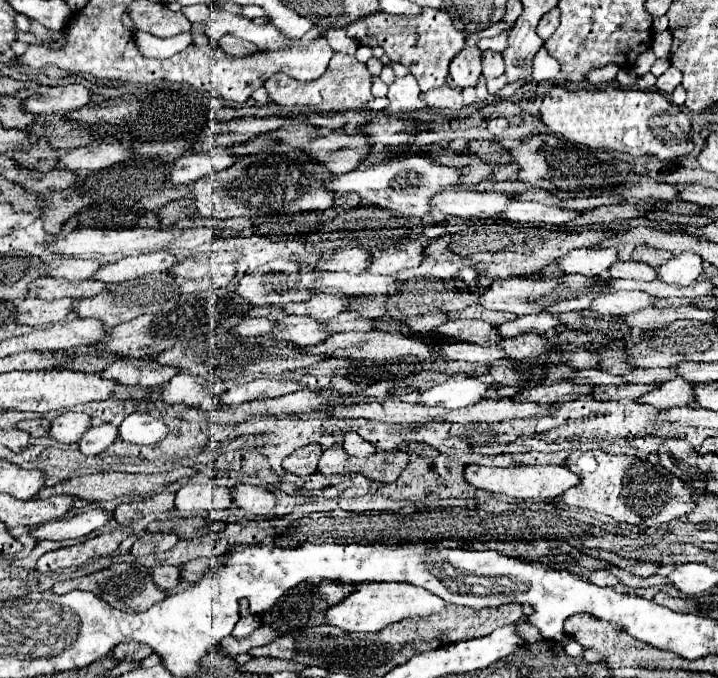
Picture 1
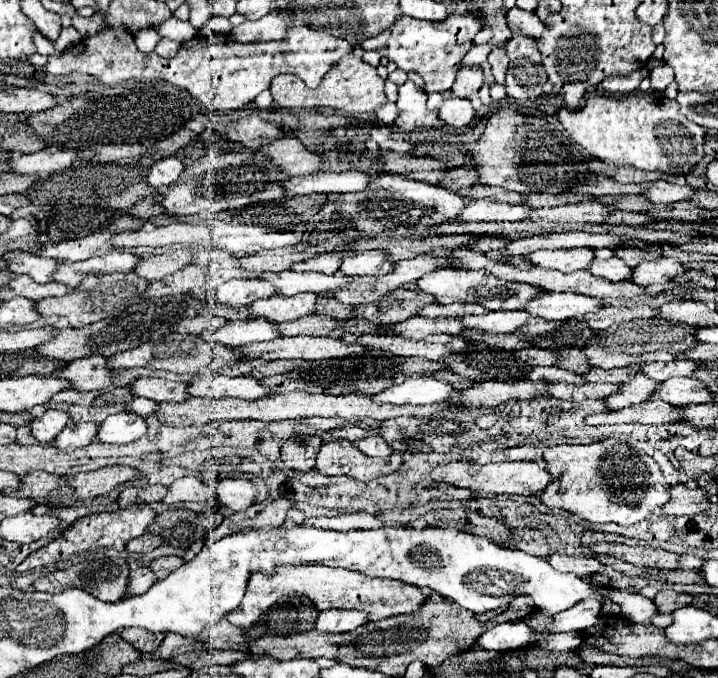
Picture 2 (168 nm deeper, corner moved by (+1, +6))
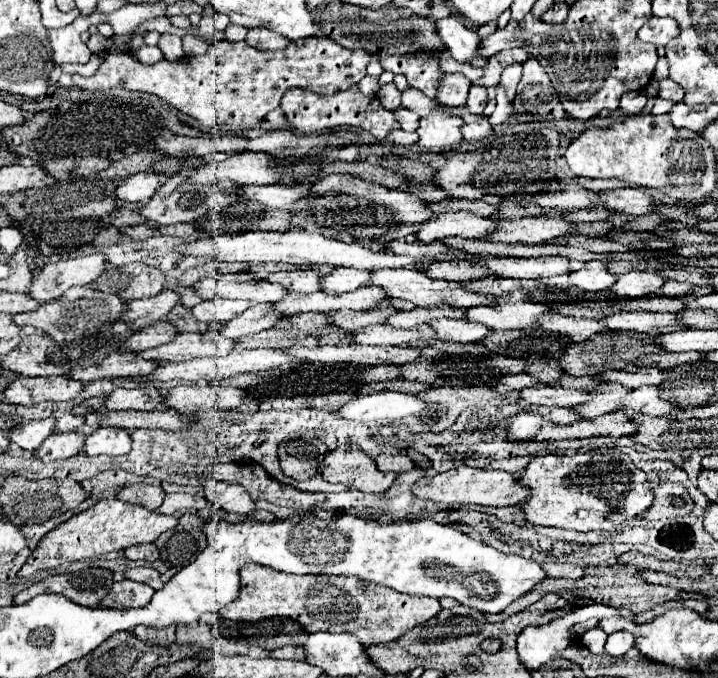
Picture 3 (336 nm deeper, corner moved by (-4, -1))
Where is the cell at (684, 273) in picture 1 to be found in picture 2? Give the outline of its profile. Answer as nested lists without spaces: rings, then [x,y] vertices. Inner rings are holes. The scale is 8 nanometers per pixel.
[[[657,258],[653,262],[641,262],[631,272],[631,282],[637,286],[649,286],[649,284],[665,284],[673,280],[675,276],[683,274],[683,266],[677,258]]]

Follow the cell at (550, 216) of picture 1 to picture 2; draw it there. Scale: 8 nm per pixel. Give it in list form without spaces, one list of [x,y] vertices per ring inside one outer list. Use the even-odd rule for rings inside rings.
[[[469,200],[469,204],[459,212],[455,222],[515,222],[525,220],[529,206],[525,204],[503,204],[491,200]]]

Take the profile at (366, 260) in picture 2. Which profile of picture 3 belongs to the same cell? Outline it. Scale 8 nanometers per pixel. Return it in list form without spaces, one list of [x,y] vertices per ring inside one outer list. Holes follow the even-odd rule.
[[[340,267],[328,273],[322,281],[322,289],[330,295],[340,295],[348,291],[356,291],[358,287],[366,285],[372,277],[372,271],[364,269],[352,269],[352,267]]]

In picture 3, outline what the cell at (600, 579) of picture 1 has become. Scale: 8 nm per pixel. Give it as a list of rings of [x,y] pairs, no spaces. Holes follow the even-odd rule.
[[[546,563],[542,569],[552,577],[564,577],[564,579],[576,579],[584,575],[584,569],[574,563]]]

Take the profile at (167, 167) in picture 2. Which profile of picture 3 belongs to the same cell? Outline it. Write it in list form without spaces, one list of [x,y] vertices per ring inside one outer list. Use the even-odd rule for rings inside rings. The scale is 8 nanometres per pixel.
[[[144,171],[144,173],[136,173],[132,177],[128,177],[118,189],[116,189],[116,197],[122,201],[130,201],[130,203],[138,203],[138,201],[148,201],[166,181],[166,175],[154,173],[154,171]]]

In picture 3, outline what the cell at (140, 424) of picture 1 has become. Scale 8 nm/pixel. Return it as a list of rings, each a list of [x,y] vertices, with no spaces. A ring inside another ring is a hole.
[[[102,427],[86,437],[86,455],[124,455],[132,449],[130,431],[124,427]]]

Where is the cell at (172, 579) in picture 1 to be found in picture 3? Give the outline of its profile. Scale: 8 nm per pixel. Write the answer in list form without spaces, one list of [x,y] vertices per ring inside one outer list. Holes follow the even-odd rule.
[[[118,581],[112,587],[112,593],[108,593],[108,597],[104,597],[102,607],[110,607],[110,609],[130,609],[130,607],[144,607],[152,595],[156,591],[144,583],[138,581]]]

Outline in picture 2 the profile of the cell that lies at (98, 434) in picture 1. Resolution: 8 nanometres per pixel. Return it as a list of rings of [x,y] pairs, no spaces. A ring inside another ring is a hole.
[[[71,422],[69,426],[65,426],[59,436],[55,438],[55,448],[59,450],[75,450],[75,448],[83,448],[87,444],[91,444],[97,436],[97,424],[93,422]]]

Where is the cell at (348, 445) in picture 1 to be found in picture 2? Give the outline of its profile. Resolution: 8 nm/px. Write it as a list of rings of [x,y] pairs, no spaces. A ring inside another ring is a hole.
[[[371,436],[371,438],[365,438],[365,440],[359,440],[355,442],[355,446],[367,454],[367,456],[379,456],[379,458],[385,458],[393,452],[393,448],[381,438],[381,436]]]

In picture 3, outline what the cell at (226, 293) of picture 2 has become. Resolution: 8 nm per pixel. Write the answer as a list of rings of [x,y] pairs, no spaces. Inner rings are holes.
[[[208,299],[192,307],[192,315],[198,321],[208,321],[208,323],[218,323],[218,321],[230,321],[236,315],[244,313],[250,307],[250,301],[240,301],[240,299]]]

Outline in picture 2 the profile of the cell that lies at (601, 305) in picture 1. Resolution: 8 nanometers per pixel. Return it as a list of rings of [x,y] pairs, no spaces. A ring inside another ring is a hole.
[[[543,292],[543,294],[537,294],[523,310],[543,320],[567,320],[567,318],[579,318],[587,312],[595,312],[599,308],[603,308],[599,298],[565,294],[565,292],[561,294]]]

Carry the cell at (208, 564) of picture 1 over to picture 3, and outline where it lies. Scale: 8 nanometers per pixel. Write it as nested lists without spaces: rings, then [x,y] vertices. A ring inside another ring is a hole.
[[[134,567],[134,569],[128,569],[124,575],[126,575],[126,579],[146,583],[152,589],[162,589],[164,587],[164,583],[160,579],[160,573],[154,567]]]

